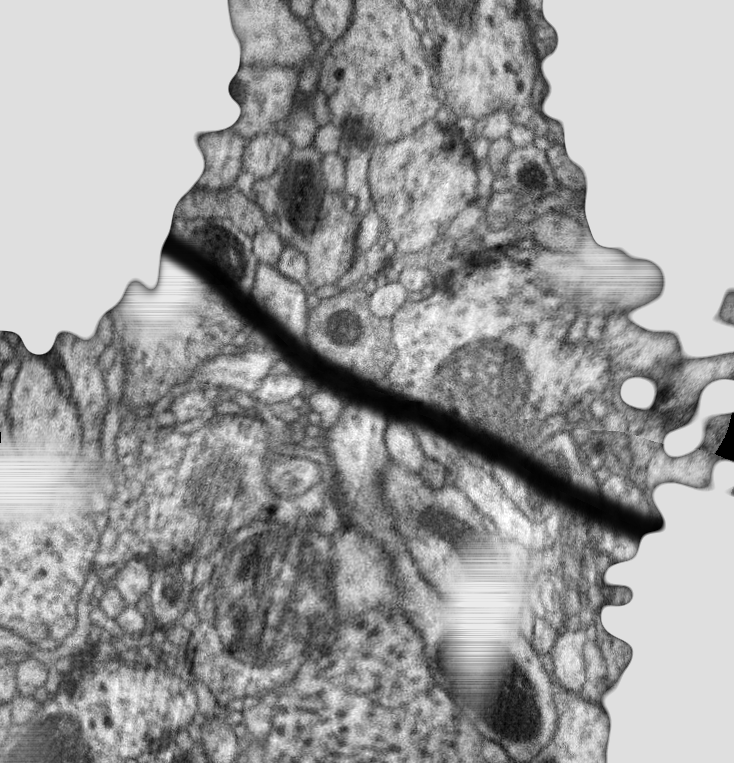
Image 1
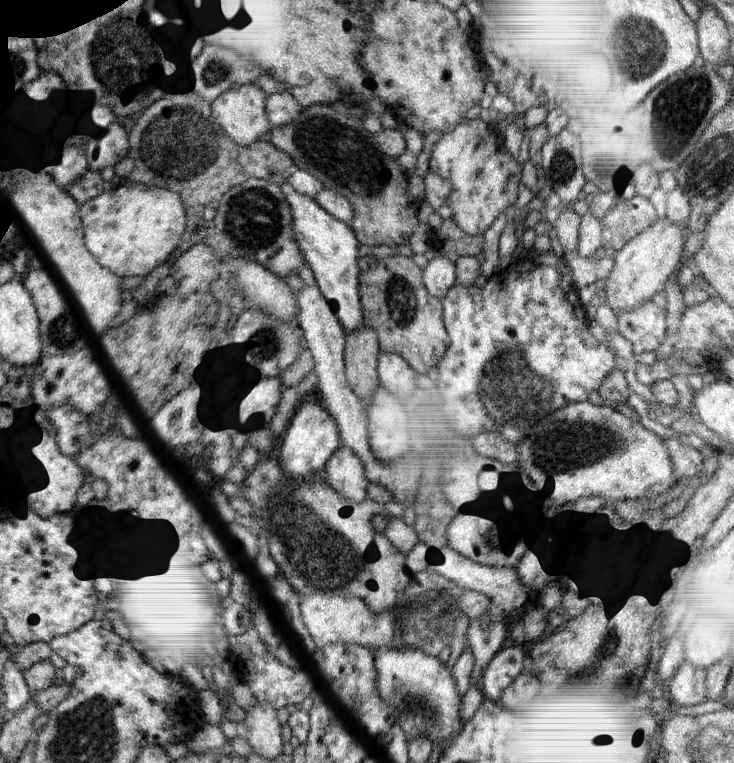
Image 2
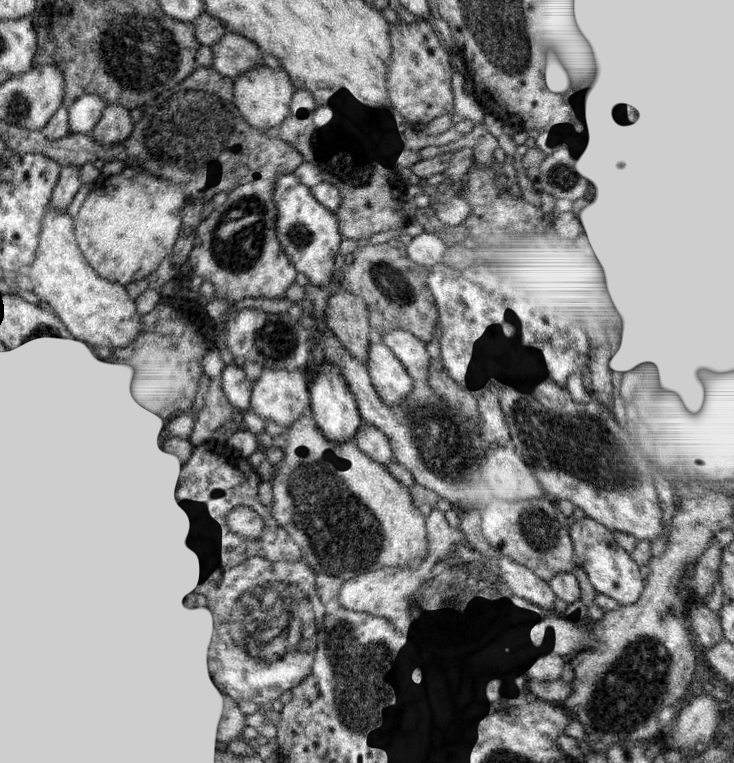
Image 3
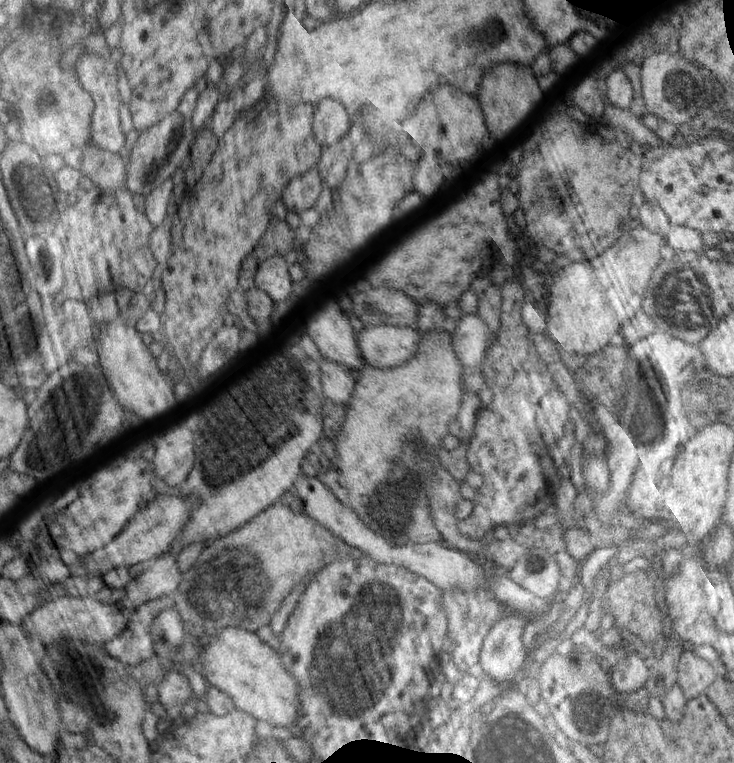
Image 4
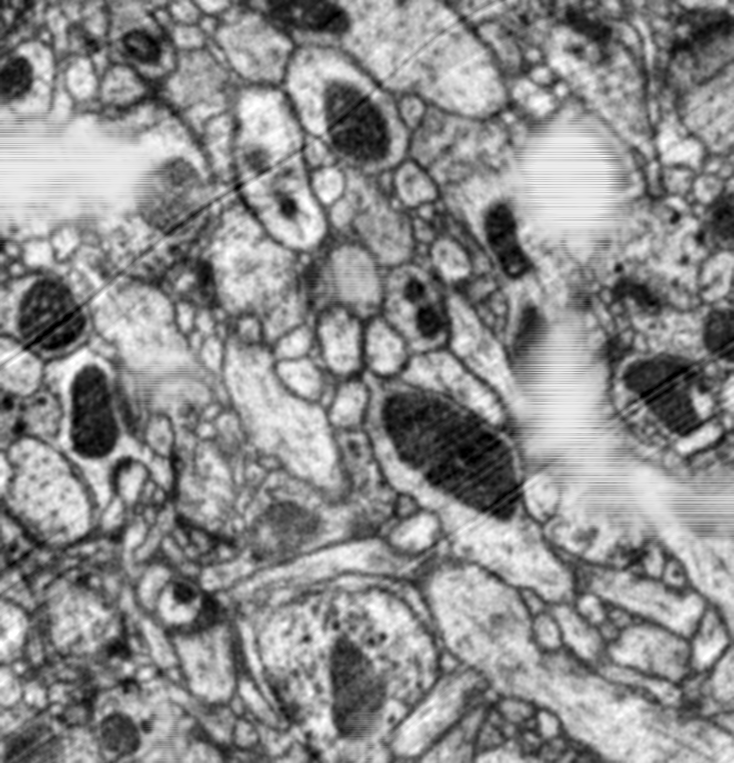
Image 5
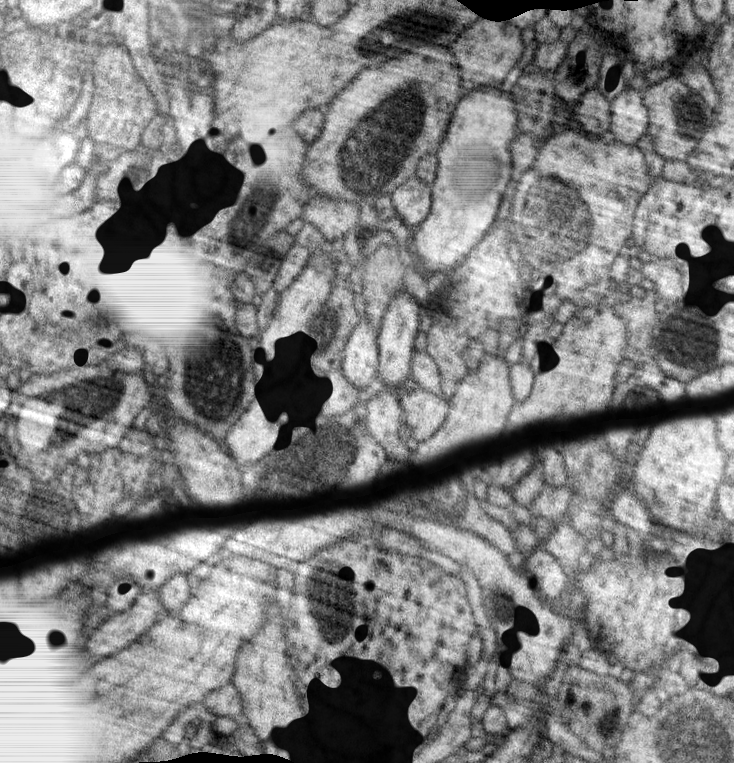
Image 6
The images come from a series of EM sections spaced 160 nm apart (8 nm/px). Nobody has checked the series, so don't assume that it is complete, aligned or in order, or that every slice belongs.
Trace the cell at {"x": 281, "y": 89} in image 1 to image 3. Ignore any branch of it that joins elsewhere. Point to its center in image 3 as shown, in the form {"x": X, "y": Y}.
{"x": 236, "y": 57}

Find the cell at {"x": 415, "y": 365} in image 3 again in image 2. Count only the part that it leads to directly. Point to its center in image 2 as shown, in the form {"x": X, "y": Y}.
{"x": 397, "y": 377}

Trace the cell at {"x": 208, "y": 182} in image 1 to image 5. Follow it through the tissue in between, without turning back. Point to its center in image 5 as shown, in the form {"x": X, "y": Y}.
{"x": 259, "y": 52}

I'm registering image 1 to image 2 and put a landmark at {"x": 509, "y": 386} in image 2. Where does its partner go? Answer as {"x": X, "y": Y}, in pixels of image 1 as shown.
{"x": 471, "y": 388}

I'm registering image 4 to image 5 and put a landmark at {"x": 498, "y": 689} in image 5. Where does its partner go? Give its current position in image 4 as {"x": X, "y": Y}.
{"x": 209, "y": 672}

